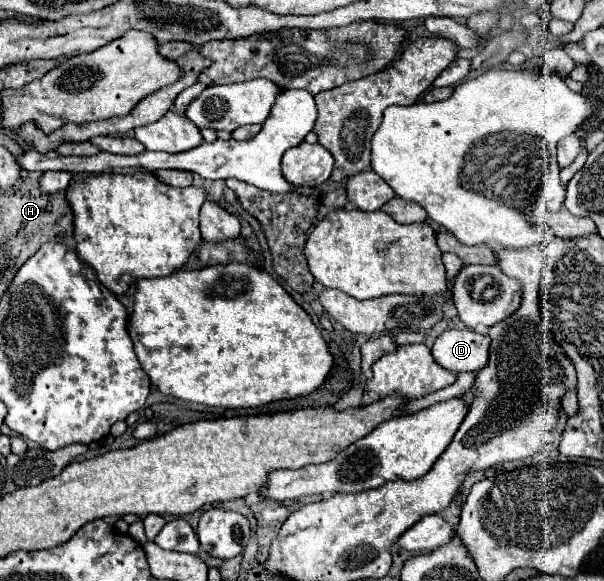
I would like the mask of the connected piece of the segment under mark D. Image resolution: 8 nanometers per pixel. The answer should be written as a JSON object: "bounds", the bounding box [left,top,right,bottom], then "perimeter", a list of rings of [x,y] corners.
{"bounds":[431,328,489,372],"perimeter":[[[469,328],[447,330],[437,336],[431,354],[439,366],[459,372],[479,372],[489,358],[489,336],[481,336]]]}

